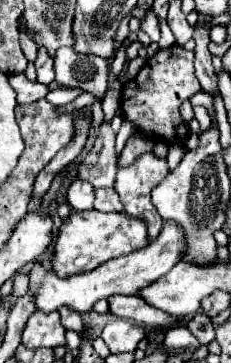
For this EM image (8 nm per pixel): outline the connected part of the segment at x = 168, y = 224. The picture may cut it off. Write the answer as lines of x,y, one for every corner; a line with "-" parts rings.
164,221
160,235
148,247
134,251
130,255
110,259
104,265
100,265
88,273
60,279
50,271
50,267
36,263
30,273
30,291
36,297
38,309
44,313
58,311
62,305
66,305
78,313
88,313
92,309
92,305
100,299
108,299
112,295
138,295
140,289
152,285
158,277
166,275
182,259
184,251
186,251
184,231
180,229
180,225
172,225
172,221

